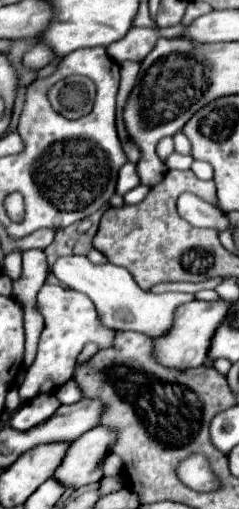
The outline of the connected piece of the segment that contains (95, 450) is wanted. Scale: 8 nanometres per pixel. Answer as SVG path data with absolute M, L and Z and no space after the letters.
M104 426L88 430L88 434L82 434L74 442L70 442L66 456L62 458L58 470L54 470L54 478L58 478L64 488L80 488L92 484L94 480L98 482L102 478L102 460L114 440L114 432Z

